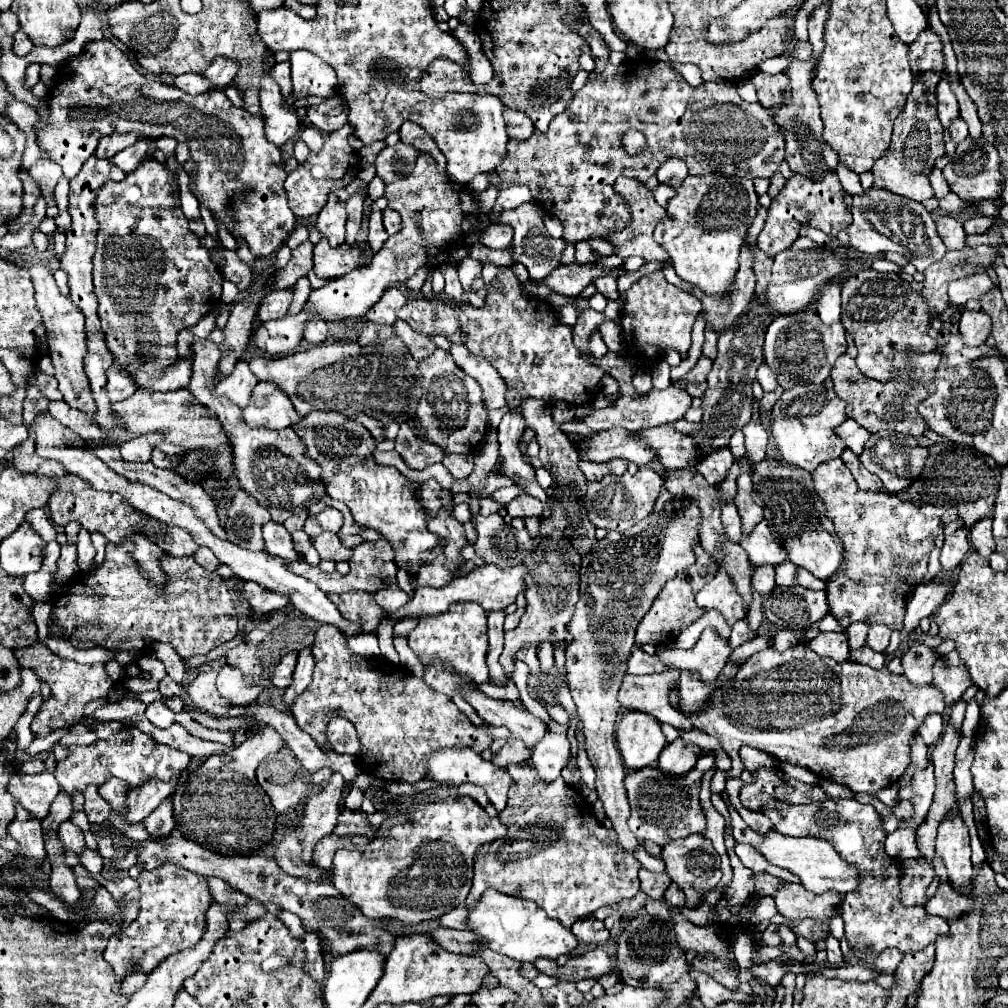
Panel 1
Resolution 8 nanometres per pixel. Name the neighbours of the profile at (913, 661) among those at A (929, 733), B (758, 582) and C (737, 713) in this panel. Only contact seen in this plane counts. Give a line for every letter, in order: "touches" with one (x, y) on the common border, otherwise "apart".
A: apart
B: apart
C: touches (913, 683)

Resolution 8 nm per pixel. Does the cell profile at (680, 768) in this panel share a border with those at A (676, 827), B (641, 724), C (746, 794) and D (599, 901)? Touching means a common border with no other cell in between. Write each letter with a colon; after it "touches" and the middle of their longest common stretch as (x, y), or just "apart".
A: touches (669, 774)
B: touches (659, 754)
C: apart
D: apart

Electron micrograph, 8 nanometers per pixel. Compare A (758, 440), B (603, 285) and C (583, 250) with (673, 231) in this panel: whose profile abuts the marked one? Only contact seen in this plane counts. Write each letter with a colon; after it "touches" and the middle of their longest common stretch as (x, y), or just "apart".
A: apart
B: apart
C: apart

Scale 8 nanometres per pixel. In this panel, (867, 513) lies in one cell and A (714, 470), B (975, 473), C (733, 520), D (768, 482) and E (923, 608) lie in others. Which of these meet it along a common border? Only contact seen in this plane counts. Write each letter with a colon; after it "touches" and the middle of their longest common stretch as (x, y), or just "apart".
A: apart
B: touches (928, 503)
C: apart
D: touches (833, 525)
E: touches (905, 606)

